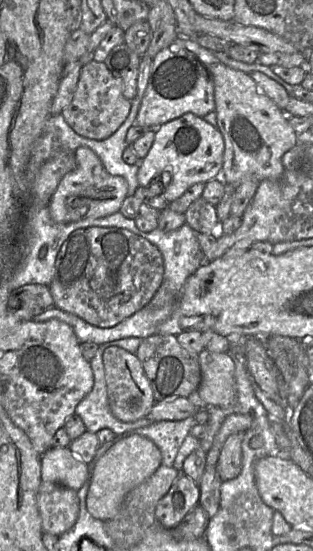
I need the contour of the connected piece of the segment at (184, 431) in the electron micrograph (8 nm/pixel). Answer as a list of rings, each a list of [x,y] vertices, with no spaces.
[[[193,417],[180,421],[159,421],[153,422],[151,425],[133,429],[122,435],[117,435],[111,442],[99,444],[95,458],[101,457],[121,438],[129,435],[141,435],[151,441],[160,449],[162,454],[162,464],[173,467],[176,455],[184,442],[185,438],[190,434],[190,429],[197,422]]]

